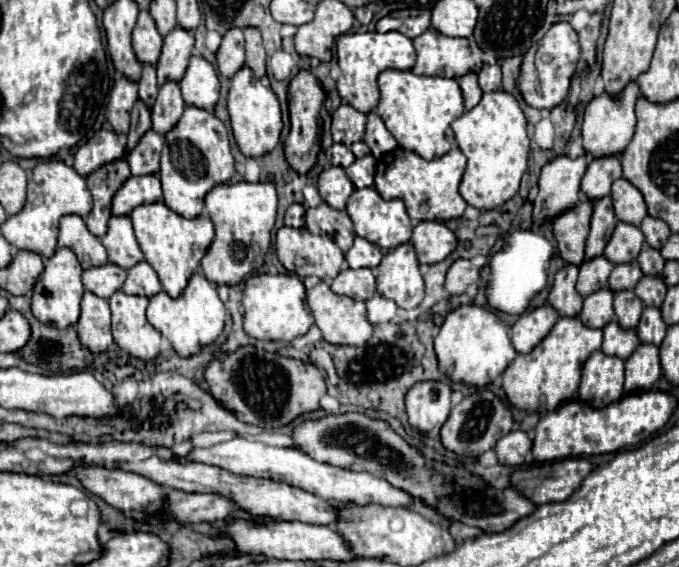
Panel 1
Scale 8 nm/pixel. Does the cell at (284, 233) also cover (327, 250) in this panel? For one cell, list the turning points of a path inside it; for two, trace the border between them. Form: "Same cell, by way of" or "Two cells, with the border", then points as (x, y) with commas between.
Same cell, by way of (290, 246), (316, 250)

